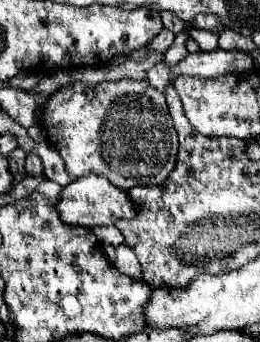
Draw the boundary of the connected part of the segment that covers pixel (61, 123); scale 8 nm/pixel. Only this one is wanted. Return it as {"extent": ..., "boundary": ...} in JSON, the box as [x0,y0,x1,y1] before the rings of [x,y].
{"extent":[42,79,178,189],"boundary":[[[120,79],[114,83],[104,81],[94,87],[84,83],[74,83],[54,93],[50,97],[50,103],[42,111],[44,111],[42,119],[46,125],[48,141],[54,149],[58,149],[58,153],[62,155],[66,163],[66,171],[74,179],[84,177],[88,173],[96,173],[122,189],[132,189],[138,185],[150,187],[150,185],[160,185],[162,181],[166,181],[166,177],[176,165],[178,137],[172,125],[172,117],[168,113],[166,99],[156,89],[150,89],[146,81]]]}

